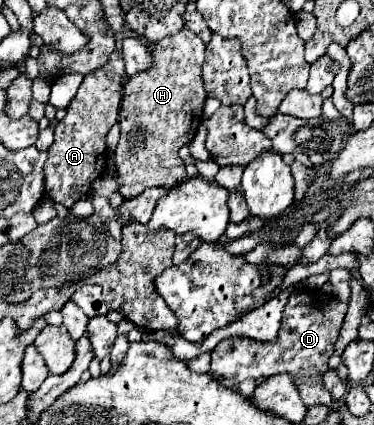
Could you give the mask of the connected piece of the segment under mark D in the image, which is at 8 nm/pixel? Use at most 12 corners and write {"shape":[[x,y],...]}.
{"shape":[[301,287],[277,341],[223,339],[229,387],[289,373],[305,405],[331,405],[323,373],[347,303]]}

